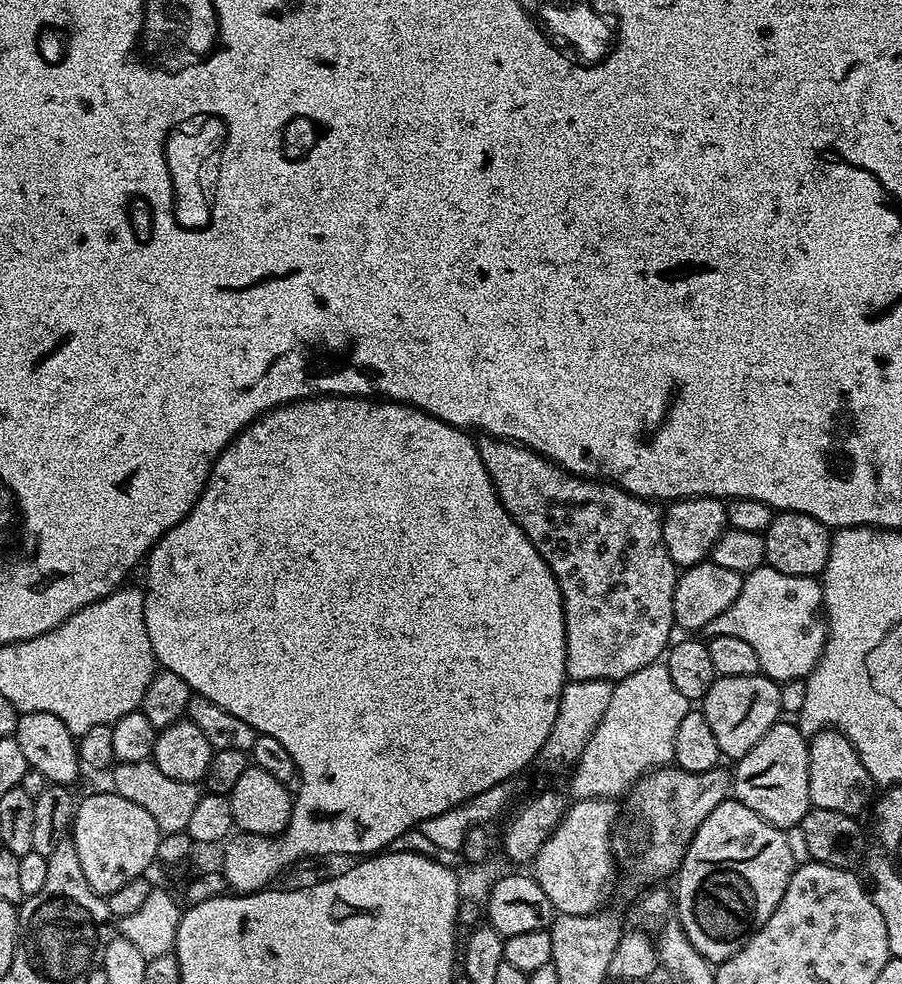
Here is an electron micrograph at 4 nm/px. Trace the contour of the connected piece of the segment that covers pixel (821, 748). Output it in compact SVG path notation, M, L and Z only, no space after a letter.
M825 730L817 732L808 742L810 754L810 798L812 807L822 810L838 810L838 814L859 817L864 807L874 800L874 785L862 758L841 732Z

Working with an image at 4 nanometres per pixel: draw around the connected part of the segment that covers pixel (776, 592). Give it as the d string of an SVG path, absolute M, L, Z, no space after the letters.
M767 566L755 568L744 576L738 598L708 624L706 632L709 637L742 638L758 654L760 672L770 680L804 680L816 669L828 641L821 581L811 576L782 574Z

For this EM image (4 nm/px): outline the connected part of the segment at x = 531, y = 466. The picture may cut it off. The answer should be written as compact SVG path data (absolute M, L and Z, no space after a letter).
M484 438L478 444L480 457L494 482L494 490L502 502L502 506L518 522L518 526L530 538L534 550L542 554L546 566L554 574L554 578L560 587L562 602L564 603L564 621L566 622L566 670L568 680L606 680L615 682L634 674L634 670L642 670L642 666L650 666L657 663L665 655L670 641L673 639L676 615L674 614L674 590L676 589L676 577L678 569L666 550L666 542L662 538L662 522L664 513L659 503L651 500L643 500L640 496L630 494L622 490L619 484L610 484L599 478L585 478L575 476L573 472L567 472L559 468L552 460L531 452L522 444L514 444L511 440L497 440Z

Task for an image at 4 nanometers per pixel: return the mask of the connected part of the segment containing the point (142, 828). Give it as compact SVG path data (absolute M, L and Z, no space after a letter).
M92 792L85 800L81 799L76 805L76 816L72 819L70 839L74 850L78 850L78 862L82 865L82 874L86 874L86 882L99 896L112 898L115 892L123 890L127 884L132 884L151 864L157 863L158 842L161 838L158 822L142 806L129 802L117 792Z

